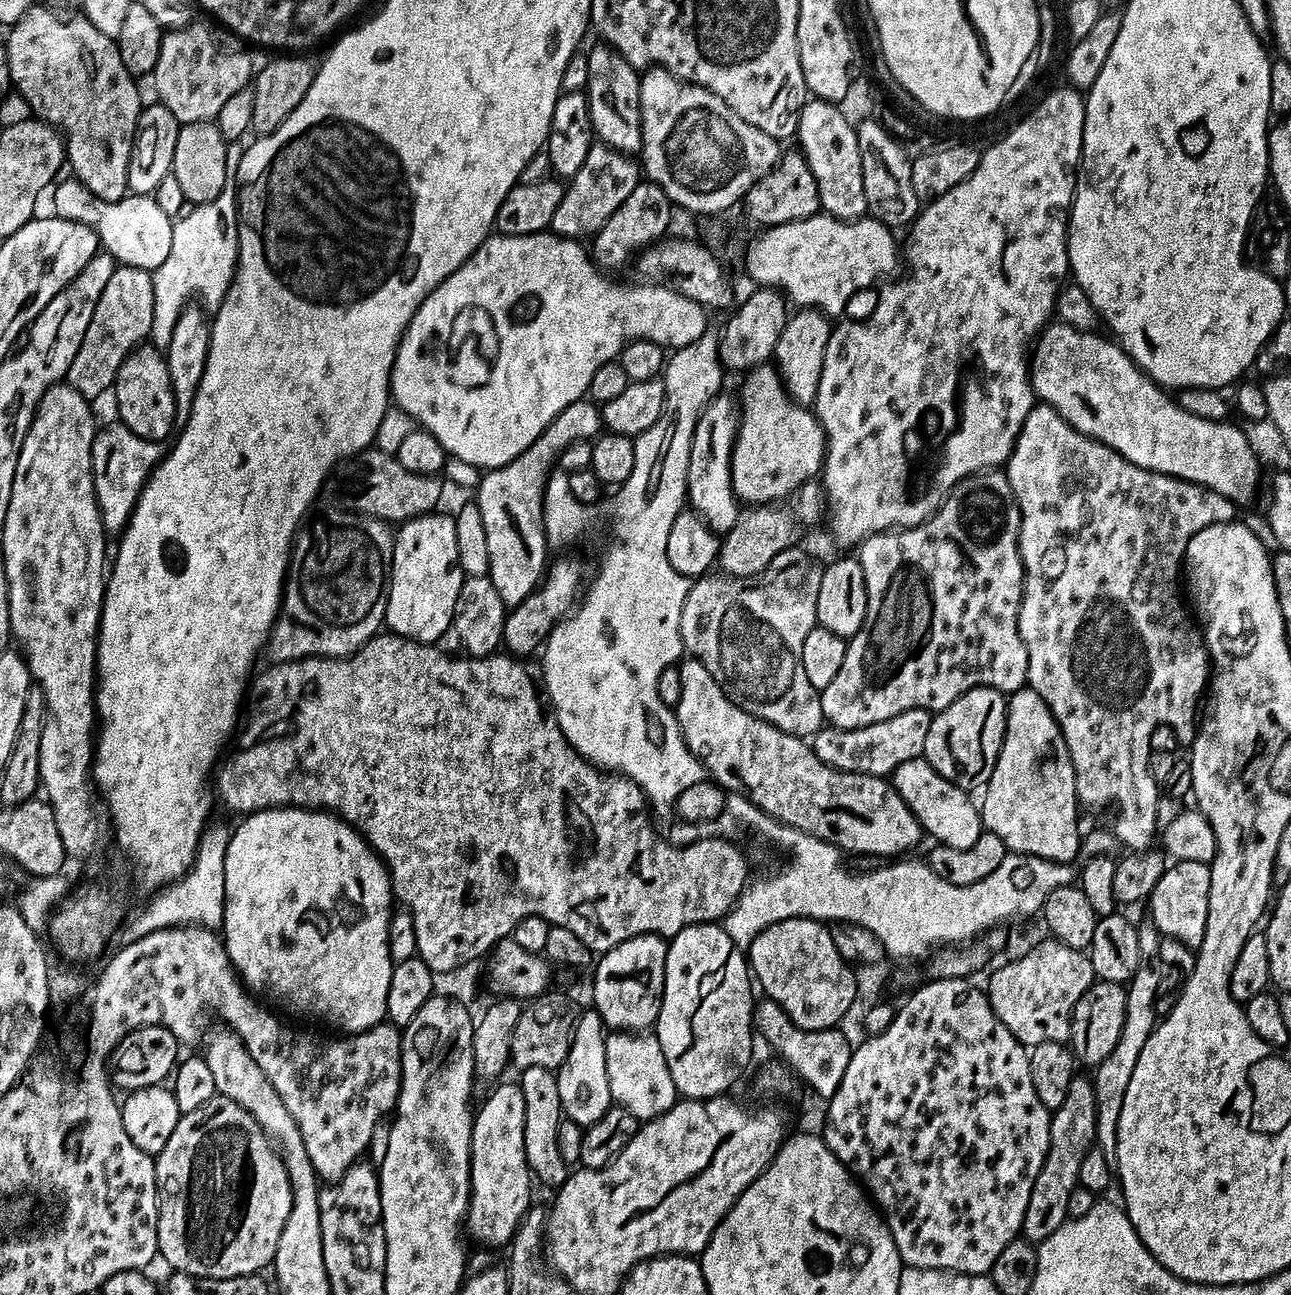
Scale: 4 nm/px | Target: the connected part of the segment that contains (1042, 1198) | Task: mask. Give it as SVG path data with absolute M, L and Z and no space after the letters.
M1078 1074L1066 1090L1066 1102L1051 1113L1050 1146L1046 1162L1034 1178L1034 1190L1030 1190L1030 1202L1026 1202L1026 1214L1020 1227L1023 1239L1039 1242L1050 1238L1058 1226L1069 1219L1067 1204L1070 1202L1070 1190L1078 1186L1078 1166L1082 1158L1093 1148L1096 1142L1096 1102L1094 1086L1087 1075Z

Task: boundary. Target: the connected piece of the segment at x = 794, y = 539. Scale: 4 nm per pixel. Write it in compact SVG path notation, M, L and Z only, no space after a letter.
M809 482L797 488L783 502L741 507L734 526L730 526L730 530L723 533L718 557L719 571L730 576L753 576L766 570L766 566L770 566L770 562L774 562L774 558L778 558L782 550L797 547L801 543L800 535L803 534L804 528L818 523L820 515L822 520L825 512L824 490L816 482Z

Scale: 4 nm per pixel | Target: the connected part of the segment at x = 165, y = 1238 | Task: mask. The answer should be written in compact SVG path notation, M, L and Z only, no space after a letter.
M214 1095L210 1102L202 1102L198 1110L190 1110L181 1115L178 1126L174 1126L174 1134L170 1134L170 1142L161 1152L155 1153L156 1161L156 1194L160 1198L158 1210L158 1256L169 1264L169 1269L185 1272L191 1276L206 1278L234 1278L235 1276L255 1276L263 1273L271 1265L274 1254L278 1250L278 1238L282 1238L282 1230L286 1226L286 1218L290 1218L292 1205L292 1187L286 1174L284 1161L276 1151L268 1135L264 1133L258 1122L242 1105L222 1095Z

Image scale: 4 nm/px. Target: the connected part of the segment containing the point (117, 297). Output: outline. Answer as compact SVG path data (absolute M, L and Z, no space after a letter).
M120 264L102 289L98 306L94 306L94 318L90 318L90 326L86 326L86 335L82 338L82 346L78 346L78 354L74 354L74 362L70 362L67 383L89 398L102 395L107 388L109 391L115 385L124 359L151 337L153 322L152 272Z

